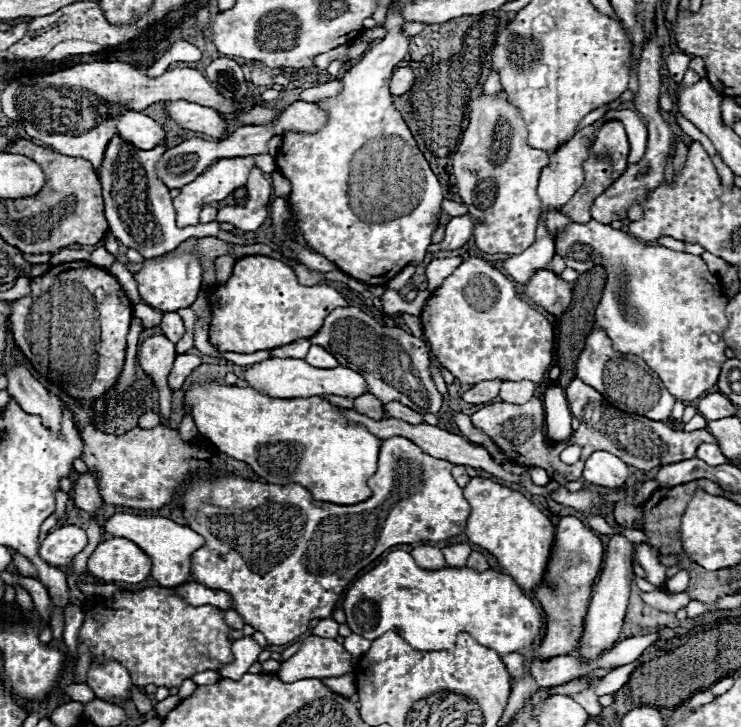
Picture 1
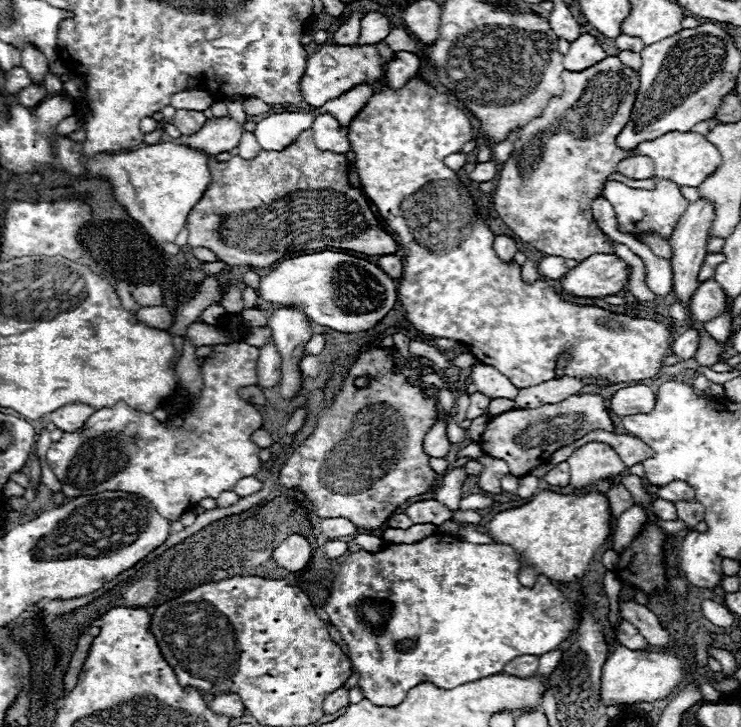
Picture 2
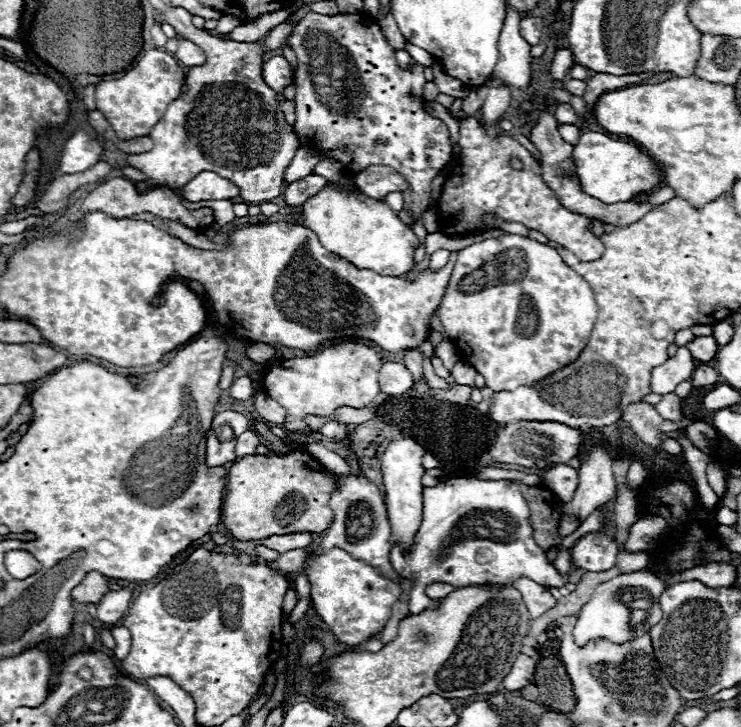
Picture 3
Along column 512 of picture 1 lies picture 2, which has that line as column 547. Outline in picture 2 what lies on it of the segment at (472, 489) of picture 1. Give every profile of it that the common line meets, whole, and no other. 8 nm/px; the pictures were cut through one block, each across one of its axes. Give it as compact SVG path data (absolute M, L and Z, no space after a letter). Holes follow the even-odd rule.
M544 490L524 506L498 512L482 532L488 534L492 542L512 546L520 552L522 564L518 578L526 588L532 588L540 574L554 582L574 582L588 570L596 550L606 544L612 534L610 506L606 496L598 492L586 492L586 496L564 496Z

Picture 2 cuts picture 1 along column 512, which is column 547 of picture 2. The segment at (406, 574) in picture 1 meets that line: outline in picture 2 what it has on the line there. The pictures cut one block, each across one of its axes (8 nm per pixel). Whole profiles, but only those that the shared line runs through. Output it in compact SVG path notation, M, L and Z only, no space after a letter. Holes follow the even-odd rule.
M428 536L428 538L418 540L414 544L390 544L382 552L376 552L376 554L366 552L366 550L358 550L358 552L348 554L340 566L340 572L334 578L334 588L332 588L332 594L330 594L324 610L330 618L330 622L336 626L336 630L342 634L342 640L348 648L348 656L352 660L352 668L354 668L354 672L360 674L356 686L360 688L364 698L372 700L372 704L376 704L376 706L396 706L406 698L410 688L414 688L422 682L432 682L438 688L450 690L450 688L456 688L456 686L462 686L462 684L468 684L468 682L474 682L474 680L480 680L486 676L500 674L504 670L504 666L510 660L514 660L516 656L524 656L524 654L542 656L550 650L556 650L570 636L570 632L576 626L578 616L576 616L574 604L568 602L566 596L544 576L540 576L540 586L524 588L518 582L518 570L520 570L518 554L512 548L500 546L500 544L468 544L468 542L462 542L452 536L446 536L446 538L438 536L438 542L436 542L436 536Z

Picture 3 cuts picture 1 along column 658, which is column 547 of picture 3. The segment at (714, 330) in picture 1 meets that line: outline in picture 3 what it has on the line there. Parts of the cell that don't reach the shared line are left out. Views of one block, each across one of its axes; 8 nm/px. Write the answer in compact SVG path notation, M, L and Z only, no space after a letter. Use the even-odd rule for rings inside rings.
M506 234L474 242L458 252L446 294L438 308L438 318L452 340L464 340L470 346L474 354L468 352L466 360L484 376L486 386L494 392L502 392L532 386L572 364L590 340L596 312L598 308L588 282L564 264L554 248L518 234Z

